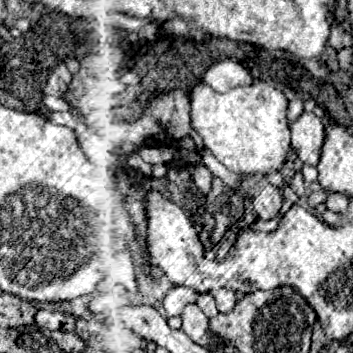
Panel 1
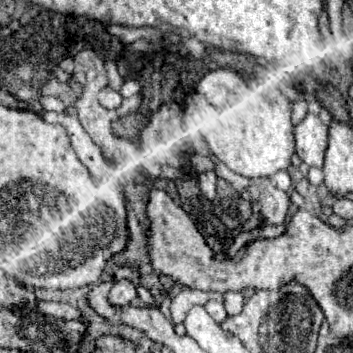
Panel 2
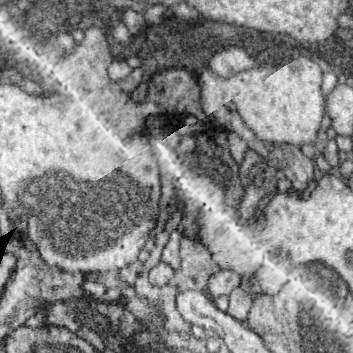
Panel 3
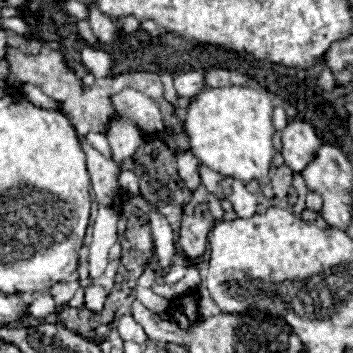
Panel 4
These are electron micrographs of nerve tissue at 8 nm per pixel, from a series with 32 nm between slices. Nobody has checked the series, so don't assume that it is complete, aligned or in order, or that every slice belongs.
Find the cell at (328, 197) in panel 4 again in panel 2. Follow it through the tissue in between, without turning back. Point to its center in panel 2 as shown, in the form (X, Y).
(346, 171)

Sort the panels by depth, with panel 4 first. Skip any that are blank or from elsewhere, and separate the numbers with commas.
4, 3, 1, 2

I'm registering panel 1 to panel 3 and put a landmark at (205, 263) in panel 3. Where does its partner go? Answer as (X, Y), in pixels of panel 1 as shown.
(160, 279)

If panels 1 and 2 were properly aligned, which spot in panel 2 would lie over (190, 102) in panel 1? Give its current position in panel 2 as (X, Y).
(185, 114)

